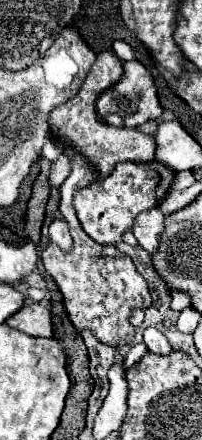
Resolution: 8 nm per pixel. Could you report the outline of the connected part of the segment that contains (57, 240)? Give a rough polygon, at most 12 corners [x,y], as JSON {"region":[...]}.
{"region":[[64,220],[50,224],[50,240],[64,252],[72,248],[68,224]]}

